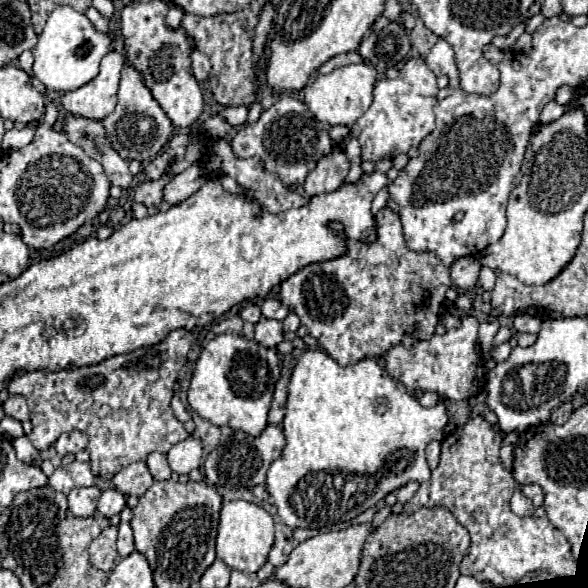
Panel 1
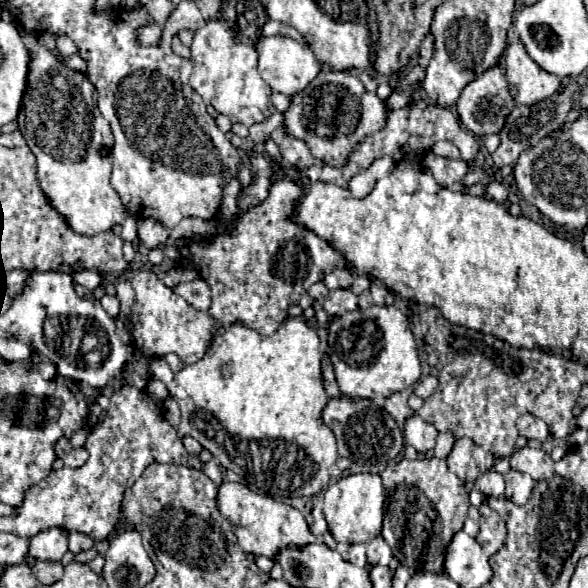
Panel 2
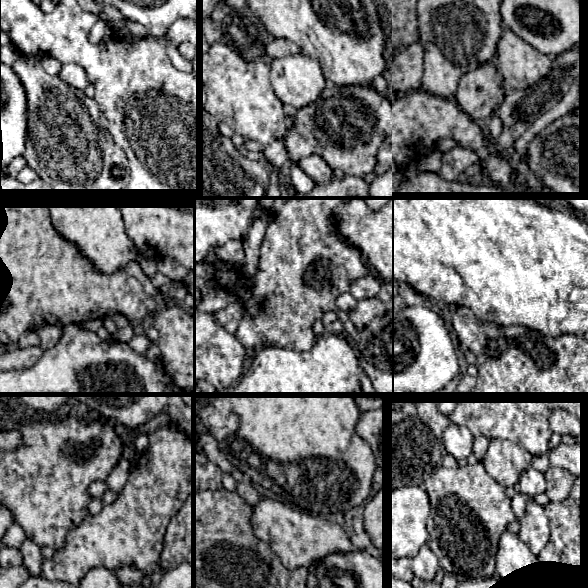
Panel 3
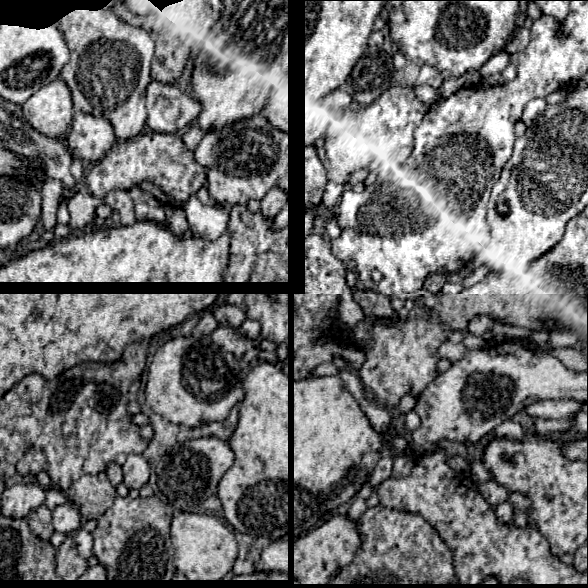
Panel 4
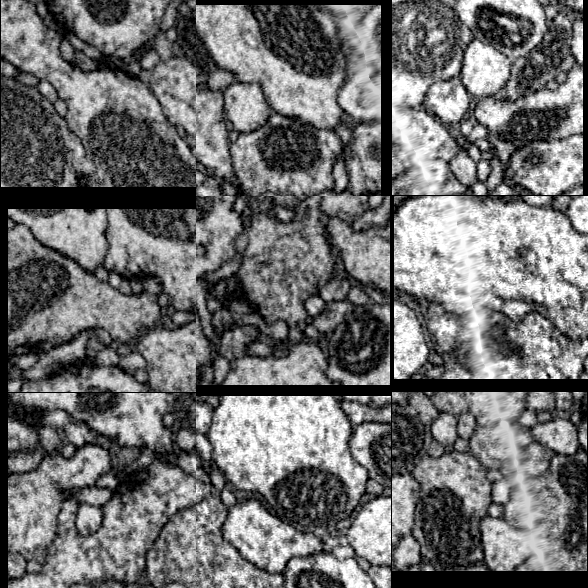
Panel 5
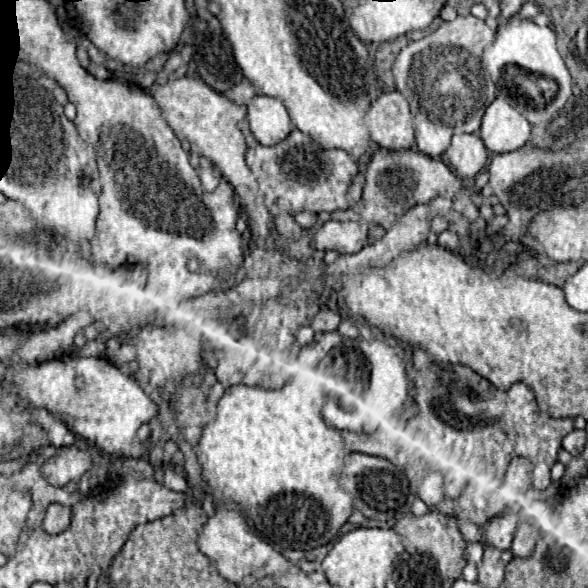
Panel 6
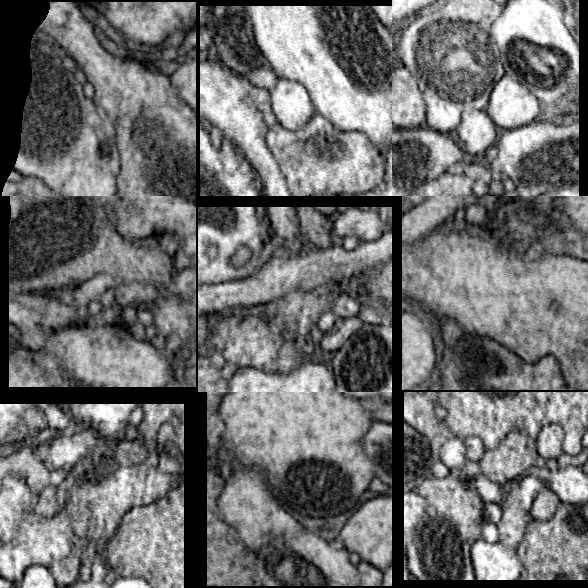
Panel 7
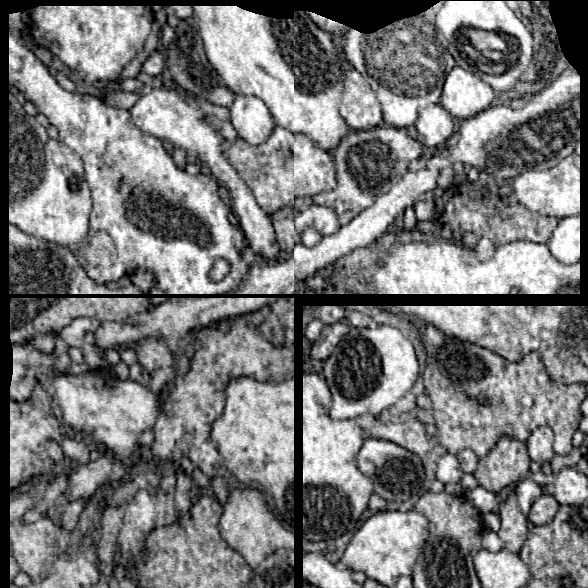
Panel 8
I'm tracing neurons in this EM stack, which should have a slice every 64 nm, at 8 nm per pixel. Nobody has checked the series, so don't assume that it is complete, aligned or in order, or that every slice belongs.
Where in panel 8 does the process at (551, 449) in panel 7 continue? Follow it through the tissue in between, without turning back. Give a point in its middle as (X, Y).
(540, 444)

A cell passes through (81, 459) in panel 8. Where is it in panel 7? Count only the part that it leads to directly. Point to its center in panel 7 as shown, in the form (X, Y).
(55, 417)

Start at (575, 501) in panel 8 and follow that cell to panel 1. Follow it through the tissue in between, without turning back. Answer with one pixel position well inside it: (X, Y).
(76, 475)

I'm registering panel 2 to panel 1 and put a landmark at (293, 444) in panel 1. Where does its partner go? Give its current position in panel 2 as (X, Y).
(310, 413)

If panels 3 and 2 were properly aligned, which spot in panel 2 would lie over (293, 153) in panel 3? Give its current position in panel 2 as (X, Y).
(275, 140)

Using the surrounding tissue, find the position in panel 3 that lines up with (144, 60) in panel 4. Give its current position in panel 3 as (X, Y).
(423, 21)

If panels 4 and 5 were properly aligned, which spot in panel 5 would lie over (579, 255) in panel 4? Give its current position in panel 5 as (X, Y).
(18, 263)

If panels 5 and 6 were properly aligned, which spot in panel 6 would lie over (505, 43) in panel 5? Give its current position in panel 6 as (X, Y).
(528, 103)

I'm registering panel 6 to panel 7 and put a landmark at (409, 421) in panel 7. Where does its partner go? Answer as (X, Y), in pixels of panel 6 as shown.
(390, 458)

